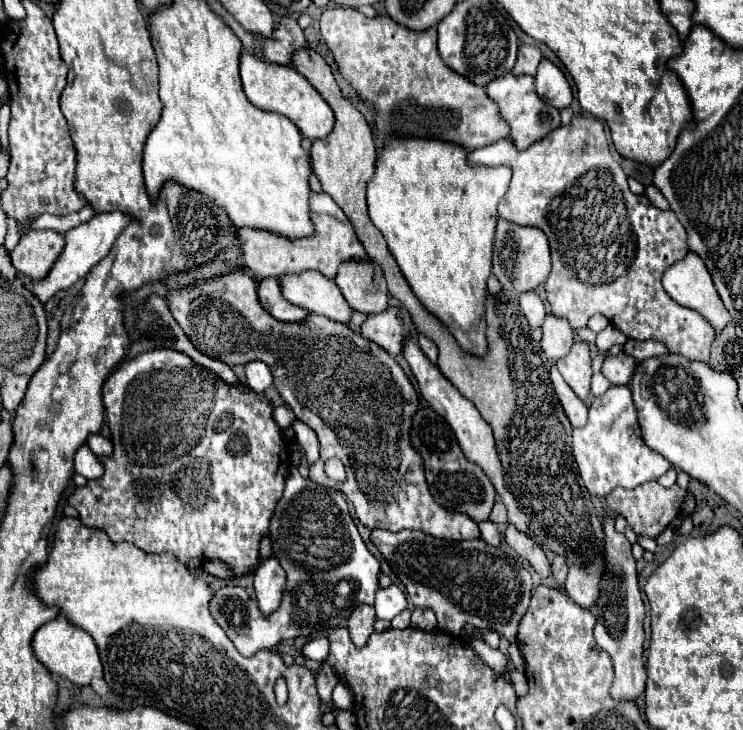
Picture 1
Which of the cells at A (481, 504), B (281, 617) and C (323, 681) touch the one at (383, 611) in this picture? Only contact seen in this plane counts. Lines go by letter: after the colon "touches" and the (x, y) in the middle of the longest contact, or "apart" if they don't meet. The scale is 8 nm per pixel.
A: apart
B: touches (374, 596)
C: apart

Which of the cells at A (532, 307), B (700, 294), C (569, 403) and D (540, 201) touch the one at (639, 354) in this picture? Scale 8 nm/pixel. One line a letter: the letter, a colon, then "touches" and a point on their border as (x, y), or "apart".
A: apart
B: apart
C: apart
D: touches (649, 340)

